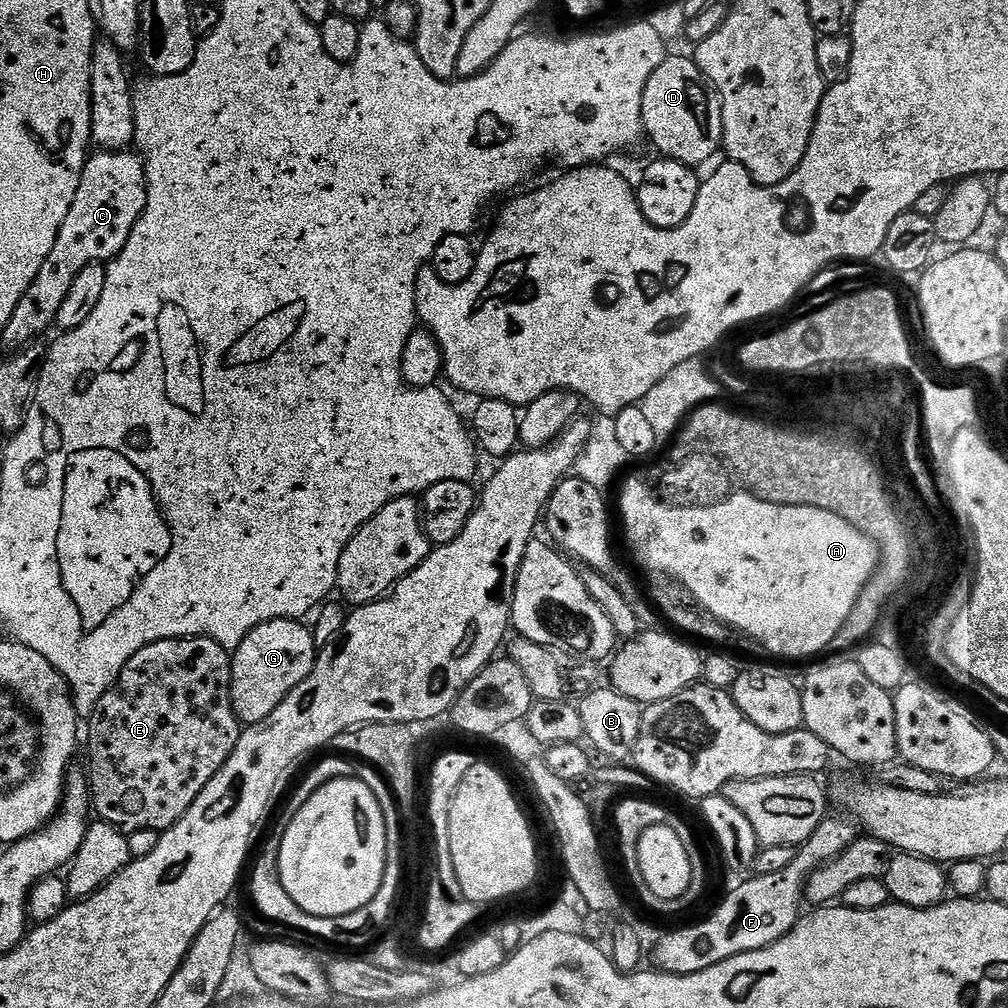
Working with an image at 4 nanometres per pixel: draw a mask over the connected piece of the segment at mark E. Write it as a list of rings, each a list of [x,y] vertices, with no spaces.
[[[187,636],[184,640],[154,642],[142,650],[138,650],[138,654],[134,654],[134,658],[130,658],[130,662],[126,662],[122,674],[112,683],[112,687],[106,690],[106,694],[98,702],[98,706],[92,711],[86,724],[86,736],[88,732],[86,775],[94,812],[100,815],[97,817],[103,823],[113,824],[115,828],[119,828],[125,834],[138,830],[154,830],[162,833],[167,828],[173,828],[182,818],[182,814],[186,814],[186,810],[190,810],[190,806],[194,806],[194,802],[198,798],[198,794],[202,794],[206,782],[210,782],[210,778],[214,778],[214,774],[218,774],[218,770],[222,770],[222,766],[226,766],[226,758],[230,758],[230,754],[234,754],[234,746],[238,746],[241,731],[241,722],[236,717],[236,711],[232,705],[232,658],[229,649],[223,648],[208,636]]]

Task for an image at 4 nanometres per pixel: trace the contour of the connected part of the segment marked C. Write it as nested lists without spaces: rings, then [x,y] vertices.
[[[96,150],[89,155],[84,161],[78,194],[74,194],[74,206],[70,206],[70,214],[66,214],[66,222],[62,222],[62,230],[58,230],[54,250],[50,250],[50,258],[42,262],[38,278],[30,282],[30,290],[22,294],[22,302],[18,302],[14,314],[10,314],[10,322],[6,322],[2,340],[8,350],[27,348],[39,341],[36,339],[55,325],[58,309],[70,291],[70,282],[74,282],[86,266],[111,262],[124,249],[130,230],[134,230],[146,206],[147,193],[144,161],[135,151]]]

